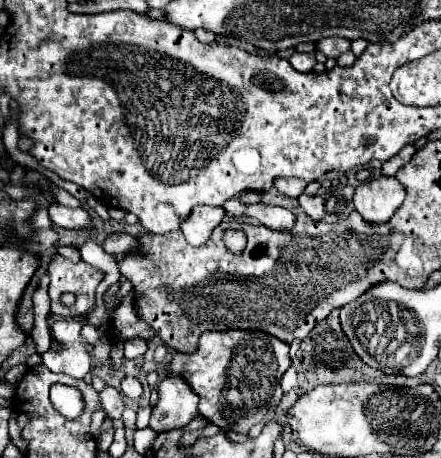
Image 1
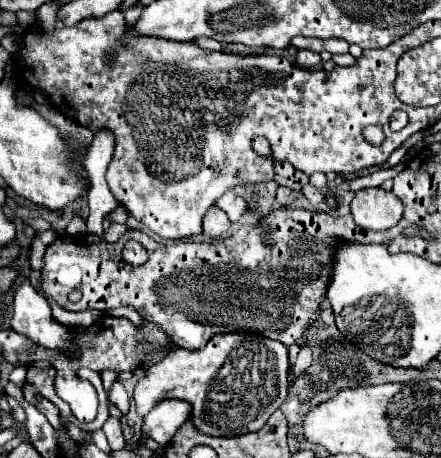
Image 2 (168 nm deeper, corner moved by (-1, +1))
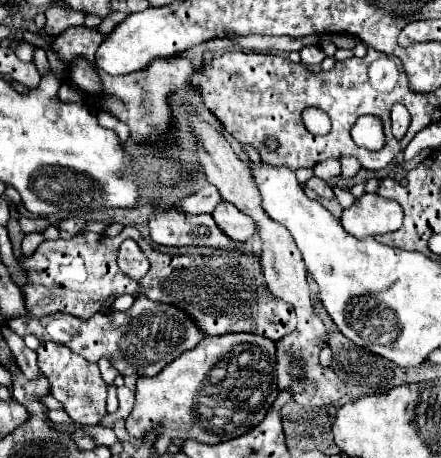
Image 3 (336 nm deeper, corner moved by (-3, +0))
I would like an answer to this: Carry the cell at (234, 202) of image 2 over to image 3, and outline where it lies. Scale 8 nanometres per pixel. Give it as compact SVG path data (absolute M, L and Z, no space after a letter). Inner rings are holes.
M207 184L199 192L183 198L177 204L177 208L183 210L183 212L187 212L187 214L205 214L205 212L211 214L219 202L221 202L219 190L215 186L211 186L211 184Z

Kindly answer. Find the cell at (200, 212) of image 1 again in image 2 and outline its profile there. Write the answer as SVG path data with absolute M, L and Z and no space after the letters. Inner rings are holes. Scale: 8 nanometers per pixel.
M209 207L205 217L203 217L203 235L217 239L221 235L227 233L227 229L231 227L231 221L227 219L225 211L221 211L219 207Z

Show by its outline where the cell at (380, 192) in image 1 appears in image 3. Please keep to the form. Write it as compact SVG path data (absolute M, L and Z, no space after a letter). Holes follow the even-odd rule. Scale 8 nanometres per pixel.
M363 194L355 204L343 210L341 224L355 238L395 232L401 228L403 210L395 200L385 200L379 194Z

